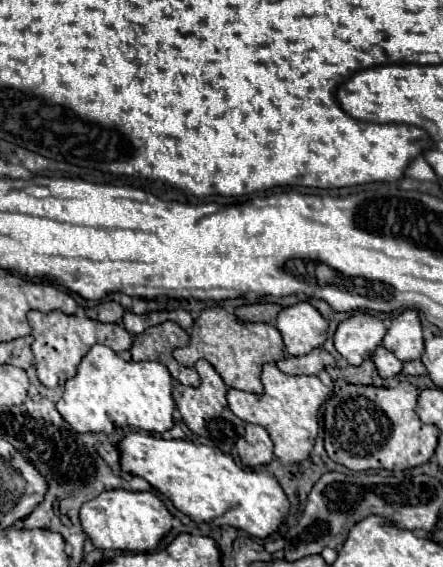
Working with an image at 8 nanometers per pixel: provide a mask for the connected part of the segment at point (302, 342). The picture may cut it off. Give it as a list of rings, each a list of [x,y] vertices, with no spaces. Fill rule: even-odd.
[[[297,302],[279,312],[275,328],[281,332],[291,356],[305,356],[313,348],[323,346],[329,324],[313,304]]]

